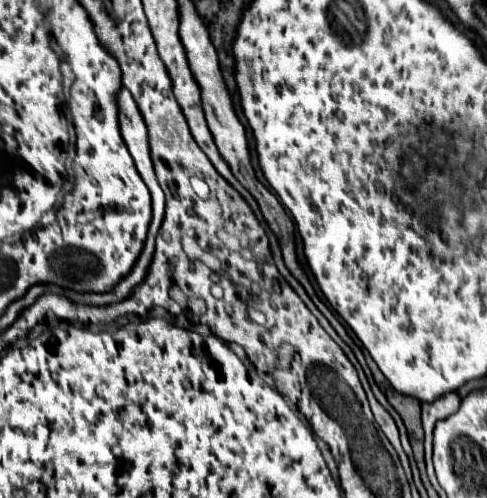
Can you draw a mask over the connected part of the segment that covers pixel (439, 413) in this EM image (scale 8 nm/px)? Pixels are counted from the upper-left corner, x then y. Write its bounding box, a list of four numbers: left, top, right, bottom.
[421,391,461,481]

